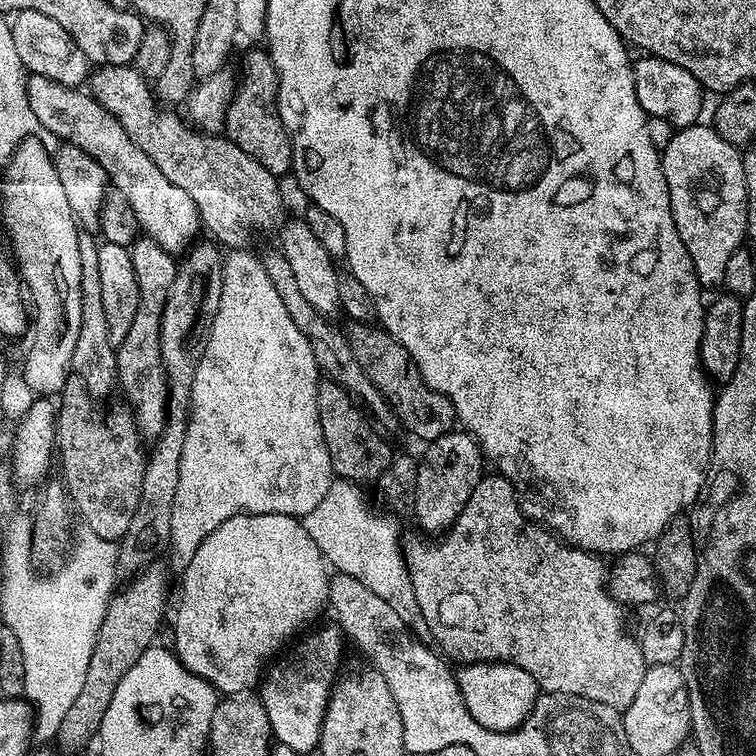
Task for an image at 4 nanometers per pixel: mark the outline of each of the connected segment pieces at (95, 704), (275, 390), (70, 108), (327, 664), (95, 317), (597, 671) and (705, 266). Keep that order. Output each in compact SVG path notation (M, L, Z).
M159 562L149 564L144 571L131 577L124 589L121 587L113 595L106 610L106 618L102 618L102 626L98 630L94 654L90 654L86 683L82 685L82 691L74 706L70 706L66 718L62 718L58 737L58 744L62 747L84 748L91 740L93 743L94 734L99 733L102 718L110 706L110 698L114 698L114 690L118 690L118 682L121 682L130 666L134 666L134 662L142 658L145 650L153 647L155 640L152 639L160 632L164 607L168 604L169 569L165 568Z
M232 250L224 256L222 270L222 294L218 302L218 310L212 319L212 327L204 341L204 357L198 362L192 387L192 413L186 426L186 443L182 446L182 458L178 466L178 490L174 490L174 510L170 517L170 553L172 552L171 567L182 570L194 558L194 550L202 546L202 542L222 522L235 516L245 514L286 514L297 518L309 514L318 502L326 495L334 479L330 466L330 454L326 450L326 442L322 438L322 426L318 418L318 390L322 383L322 373L315 362L314 353L305 335L294 326L286 306L282 306L282 298L278 298L278 290L274 290L274 282L270 282L270 274L266 274L263 259L258 255L251 256L248 250Z
M29 75L26 86L26 98L30 102L30 110L34 112L34 118L42 122L50 134L56 136L57 141L78 146L94 162L106 170L108 182L111 187L117 188L130 202L134 214L138 218L141 229L152 240L162 246L162 250L173 254L183 254L188 251L190 245L197 239L196 231L201 231L200 211L194 206L194 198L182 190L182 186L174 186L154 162L122 130L122 122L110 114L87 91L79 87L60 85L58 81L50 78Z
M331 627L320 628L313 636L306 637L293 650L289 660L277 659L263 673L262 683L258 688L266 718L270 718L275 743L290 746L290 750L298 754L317 751L320 727L328 712L328 698L332 695L338 673L341 671L340 659L344 656L346 637L339 627Z
M81 235L78 246L82 270L82 326L78 329L78 342L74 342L72 372L80 375L77 376L79 383L84 384L92 396L103 398L118 388L116 348L110 342L110 326L106 322L106 310L102 307L102 285L98 279L98 244L88 236L91 235Z
M485 474L478 482L478 486L474 486L474 494L470 494L470 502L466 502L466 506L462 506L462 514L458 514L458 518L452 523L451 528L437 539L440 540L437 544L431 544L430 541L423 540L423 538L428 538L420 536L414 537L409 544L407 541L402 549L407 560L410 583L414 588L418 607L423 617L426 618L433 641L436 644L440 643L439 651L445 657L451 658L453 661L455 661L454 659L460 660L459 662L464 664L483 664L485 662L513 664L526 670L526 674L530 674L530 678L534 678L536 685L544 692L590 698L590 702L602 702L617 710L626 709L630 706L630 702L634 702L634 694L637 693L638 686L642 682L646 665L642 658L639 639L633 633L631 636L627 626L624 625L625 609L615 595L609 591L610 568L604 565L605 557L567 544L551 528L546 528L543 524L531 520L520 509L520 498L516 495L516 488L505 476Z
M704 122L691 124L689 128L676 130L669 145L662 151L666 186L670 190L670 210L678 226L678 234L694 262L694 274L705 289L720 288L724 283L726 262L746 240L746 178L741 149L726 142L715 128Z

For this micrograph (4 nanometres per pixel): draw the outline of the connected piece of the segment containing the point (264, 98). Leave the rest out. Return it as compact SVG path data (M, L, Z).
M267 51L252 52L244 60L244 77L239 77L236 91L226 110L224 132L250 158L262 162L270 174L287 177L292 171L292 137L284 128L280 111L276 109L276 95L280 75Z

